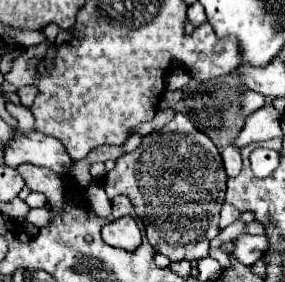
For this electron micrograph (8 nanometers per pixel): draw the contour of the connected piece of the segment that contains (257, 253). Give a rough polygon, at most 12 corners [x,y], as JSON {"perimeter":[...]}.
{"perimeter":[[241,235],[233,255],[239,263],[253,265],[267,249],[267,237]]}

